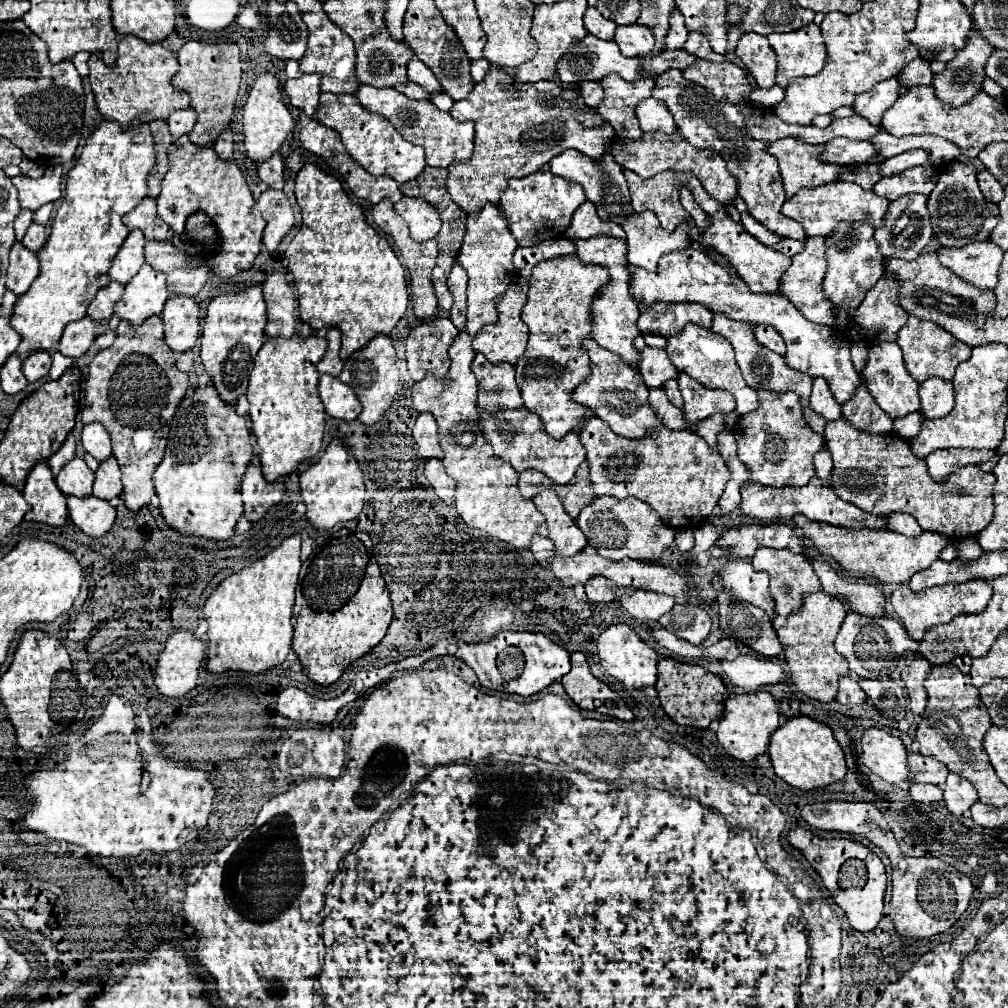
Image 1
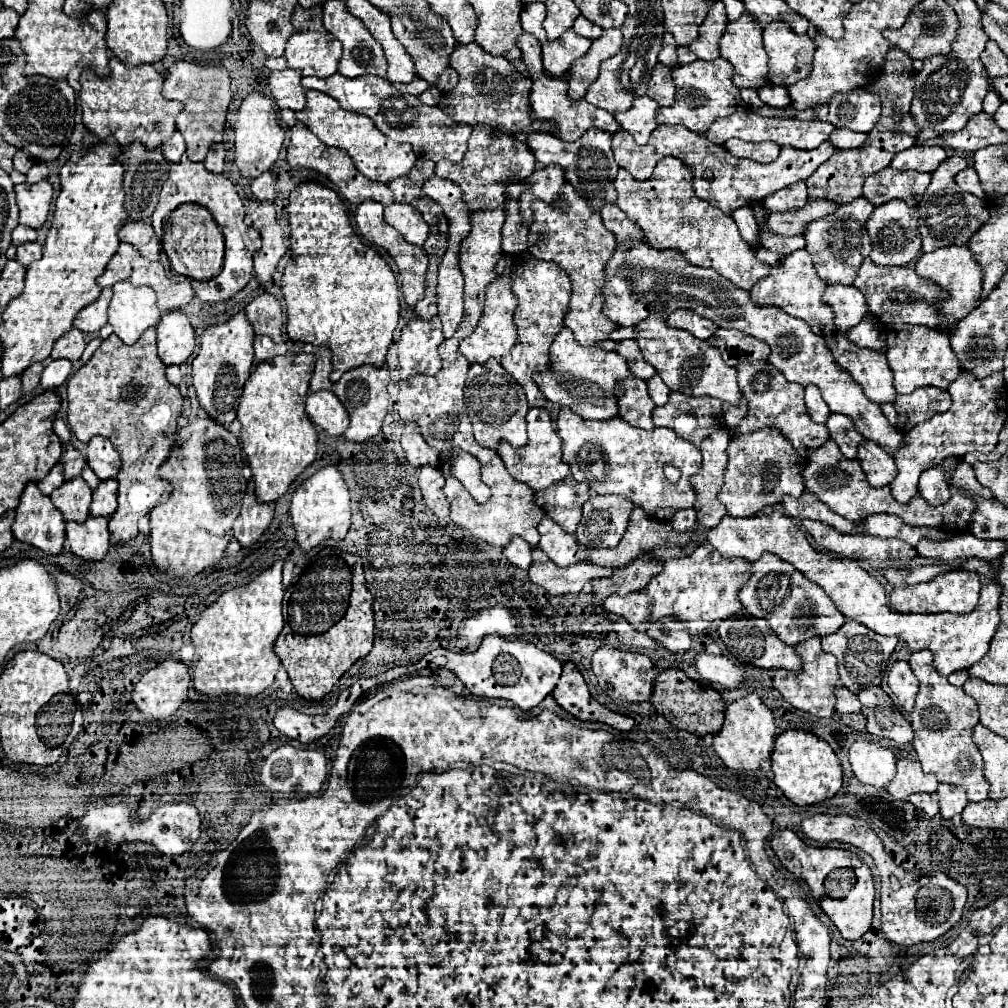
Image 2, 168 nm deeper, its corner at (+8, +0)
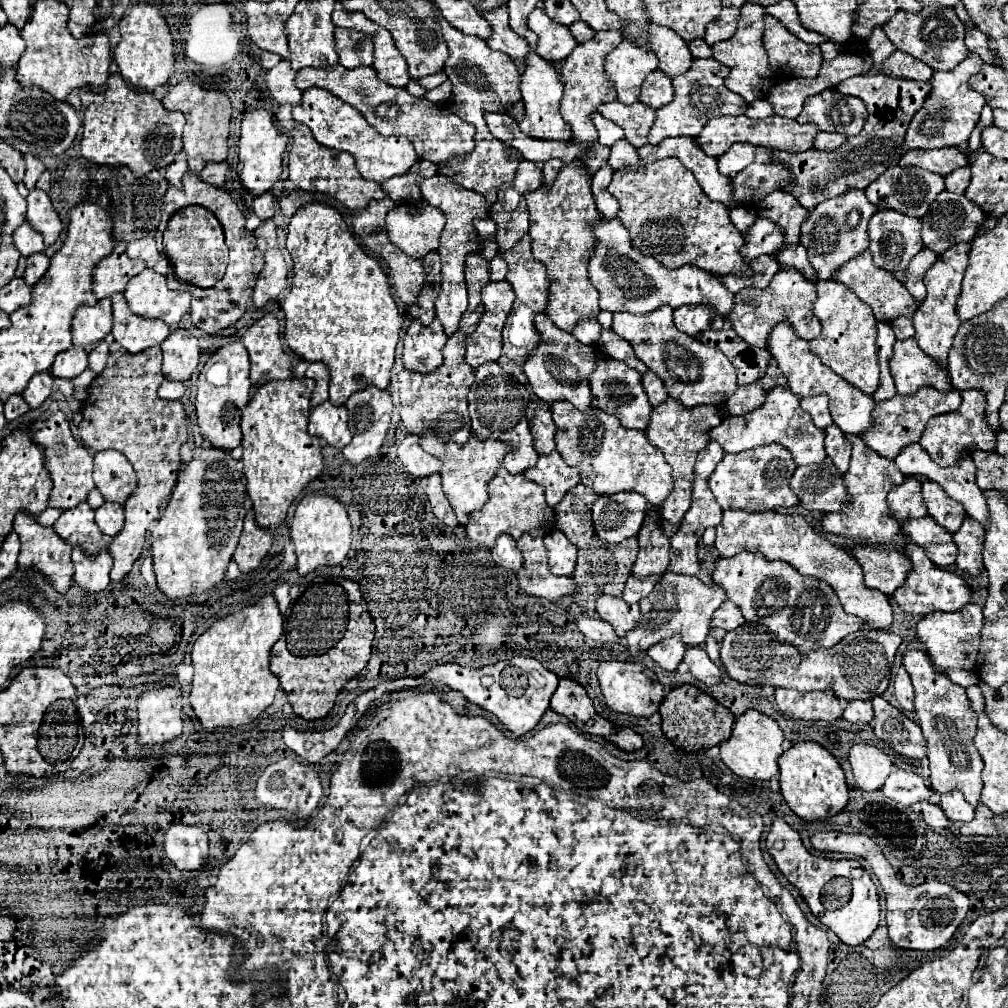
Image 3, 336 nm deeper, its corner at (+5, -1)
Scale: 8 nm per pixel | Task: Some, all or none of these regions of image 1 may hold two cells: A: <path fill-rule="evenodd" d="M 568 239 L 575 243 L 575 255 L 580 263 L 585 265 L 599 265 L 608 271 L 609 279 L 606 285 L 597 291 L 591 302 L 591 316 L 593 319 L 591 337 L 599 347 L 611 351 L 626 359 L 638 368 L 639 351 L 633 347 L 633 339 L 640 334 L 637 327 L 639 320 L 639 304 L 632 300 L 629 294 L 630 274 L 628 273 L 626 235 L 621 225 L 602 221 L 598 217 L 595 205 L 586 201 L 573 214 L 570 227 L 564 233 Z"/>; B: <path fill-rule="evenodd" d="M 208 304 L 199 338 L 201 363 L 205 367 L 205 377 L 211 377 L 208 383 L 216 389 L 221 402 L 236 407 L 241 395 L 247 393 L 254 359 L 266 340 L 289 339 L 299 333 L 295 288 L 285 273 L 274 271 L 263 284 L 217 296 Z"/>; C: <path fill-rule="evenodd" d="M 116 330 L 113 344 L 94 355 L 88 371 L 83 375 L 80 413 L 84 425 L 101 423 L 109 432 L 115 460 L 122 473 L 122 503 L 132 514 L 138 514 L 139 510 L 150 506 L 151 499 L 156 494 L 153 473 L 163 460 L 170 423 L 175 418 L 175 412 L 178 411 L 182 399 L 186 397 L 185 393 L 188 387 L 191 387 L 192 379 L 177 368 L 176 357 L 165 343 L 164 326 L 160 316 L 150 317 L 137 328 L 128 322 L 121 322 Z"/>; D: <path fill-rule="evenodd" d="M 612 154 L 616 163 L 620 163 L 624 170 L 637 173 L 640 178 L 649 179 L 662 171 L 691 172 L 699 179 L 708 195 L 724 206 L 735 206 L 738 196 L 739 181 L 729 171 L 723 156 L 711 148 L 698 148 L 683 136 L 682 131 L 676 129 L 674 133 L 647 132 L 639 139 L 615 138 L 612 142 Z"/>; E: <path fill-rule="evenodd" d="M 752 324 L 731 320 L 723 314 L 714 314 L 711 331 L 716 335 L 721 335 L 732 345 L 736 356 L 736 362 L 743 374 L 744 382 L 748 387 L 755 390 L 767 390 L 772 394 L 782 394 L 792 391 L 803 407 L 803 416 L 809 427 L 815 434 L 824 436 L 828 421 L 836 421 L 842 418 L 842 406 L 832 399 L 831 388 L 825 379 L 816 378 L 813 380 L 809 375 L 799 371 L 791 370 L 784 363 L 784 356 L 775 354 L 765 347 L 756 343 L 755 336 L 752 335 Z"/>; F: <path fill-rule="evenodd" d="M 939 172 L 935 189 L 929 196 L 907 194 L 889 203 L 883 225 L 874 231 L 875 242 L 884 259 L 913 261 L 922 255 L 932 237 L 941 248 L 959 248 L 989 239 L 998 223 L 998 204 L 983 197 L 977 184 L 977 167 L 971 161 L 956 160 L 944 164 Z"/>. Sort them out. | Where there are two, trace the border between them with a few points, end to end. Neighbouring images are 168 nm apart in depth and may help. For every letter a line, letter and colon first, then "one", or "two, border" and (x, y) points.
A: two, border (573, 240), (575, 238), (588, 238), (599, 233), (611, 234), (624, 240)
B: two, border (262, 284), (261, 289), (266, 315), (263, 333), (267, 338)
C: one
D: one
E: two, border (813, 380), (809, 395), (809, 405), (827, 421)
F: two, border (928, 196), (926, 209), (934, 236)

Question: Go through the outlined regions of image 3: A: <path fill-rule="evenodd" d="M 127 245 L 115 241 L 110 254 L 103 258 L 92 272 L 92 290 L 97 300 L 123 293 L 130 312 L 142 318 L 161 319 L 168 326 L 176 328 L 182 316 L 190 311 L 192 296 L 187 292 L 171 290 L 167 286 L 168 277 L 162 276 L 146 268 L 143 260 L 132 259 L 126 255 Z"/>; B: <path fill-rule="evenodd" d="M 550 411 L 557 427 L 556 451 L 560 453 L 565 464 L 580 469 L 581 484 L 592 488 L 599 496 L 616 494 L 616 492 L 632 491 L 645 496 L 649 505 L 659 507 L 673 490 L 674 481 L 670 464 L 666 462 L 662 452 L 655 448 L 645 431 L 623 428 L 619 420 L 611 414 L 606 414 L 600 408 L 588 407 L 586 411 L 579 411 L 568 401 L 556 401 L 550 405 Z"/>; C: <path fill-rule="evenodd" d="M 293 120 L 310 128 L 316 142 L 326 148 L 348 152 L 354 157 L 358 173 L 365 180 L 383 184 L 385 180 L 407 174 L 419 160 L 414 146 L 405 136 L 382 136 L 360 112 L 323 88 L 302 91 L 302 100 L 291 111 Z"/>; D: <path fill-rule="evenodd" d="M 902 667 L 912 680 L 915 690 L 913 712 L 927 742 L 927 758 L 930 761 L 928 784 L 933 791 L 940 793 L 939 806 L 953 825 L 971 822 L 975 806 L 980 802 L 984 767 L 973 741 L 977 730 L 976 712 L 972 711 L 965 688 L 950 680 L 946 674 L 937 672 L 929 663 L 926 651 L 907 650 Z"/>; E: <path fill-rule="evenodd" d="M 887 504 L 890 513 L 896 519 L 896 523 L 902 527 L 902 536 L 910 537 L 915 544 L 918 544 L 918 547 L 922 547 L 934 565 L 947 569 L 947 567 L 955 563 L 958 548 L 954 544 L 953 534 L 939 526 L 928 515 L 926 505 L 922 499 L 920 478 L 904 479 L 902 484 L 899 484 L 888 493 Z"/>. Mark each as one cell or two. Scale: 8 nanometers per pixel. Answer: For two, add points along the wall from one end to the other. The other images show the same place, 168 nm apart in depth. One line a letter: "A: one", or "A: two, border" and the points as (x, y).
A: two, border (145, 268), (128, 281), (123, 293)
B: one
C: one
D: two, border (940, 794), (945, 791), (958, 790), (974, 807)
E: two, border (927, 515), (909, 519), (902, 527)

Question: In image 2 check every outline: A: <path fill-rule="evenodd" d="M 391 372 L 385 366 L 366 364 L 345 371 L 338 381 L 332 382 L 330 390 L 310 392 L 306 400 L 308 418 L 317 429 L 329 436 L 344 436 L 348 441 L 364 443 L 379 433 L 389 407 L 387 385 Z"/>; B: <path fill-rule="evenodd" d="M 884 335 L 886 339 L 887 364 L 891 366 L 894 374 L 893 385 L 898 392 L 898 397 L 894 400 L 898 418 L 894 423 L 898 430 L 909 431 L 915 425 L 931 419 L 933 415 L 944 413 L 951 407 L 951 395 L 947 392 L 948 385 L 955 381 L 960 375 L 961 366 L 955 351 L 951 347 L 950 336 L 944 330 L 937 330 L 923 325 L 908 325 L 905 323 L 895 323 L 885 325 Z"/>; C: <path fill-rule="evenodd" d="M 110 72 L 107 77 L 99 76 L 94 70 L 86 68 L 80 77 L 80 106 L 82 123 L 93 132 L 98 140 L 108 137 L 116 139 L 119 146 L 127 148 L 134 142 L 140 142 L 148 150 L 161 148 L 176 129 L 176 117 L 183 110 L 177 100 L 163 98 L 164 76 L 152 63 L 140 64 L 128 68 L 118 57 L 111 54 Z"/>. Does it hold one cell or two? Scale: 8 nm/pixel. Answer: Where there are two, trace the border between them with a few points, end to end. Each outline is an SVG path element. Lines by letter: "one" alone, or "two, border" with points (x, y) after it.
A: two, border (330, 389), (344, 406), (349, 417), (344, 435)
B: two, border (945, 390), (938, 386), (927, 385), (915, 388), (911, 392), (898, 394)
C: one

